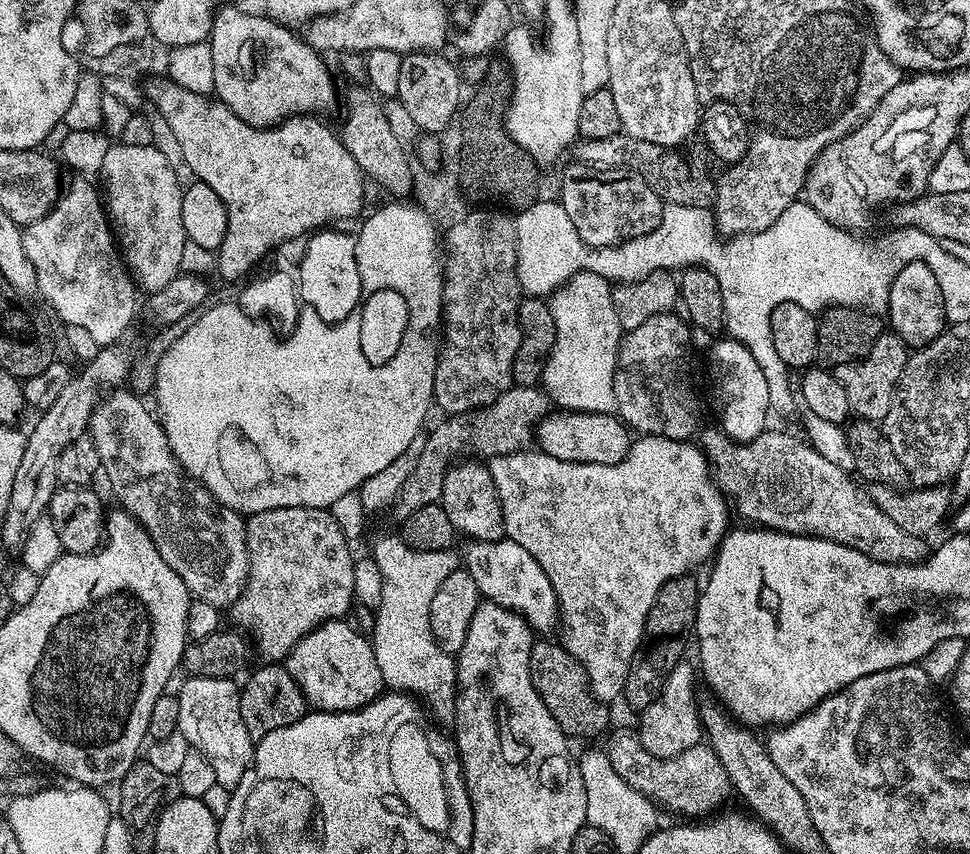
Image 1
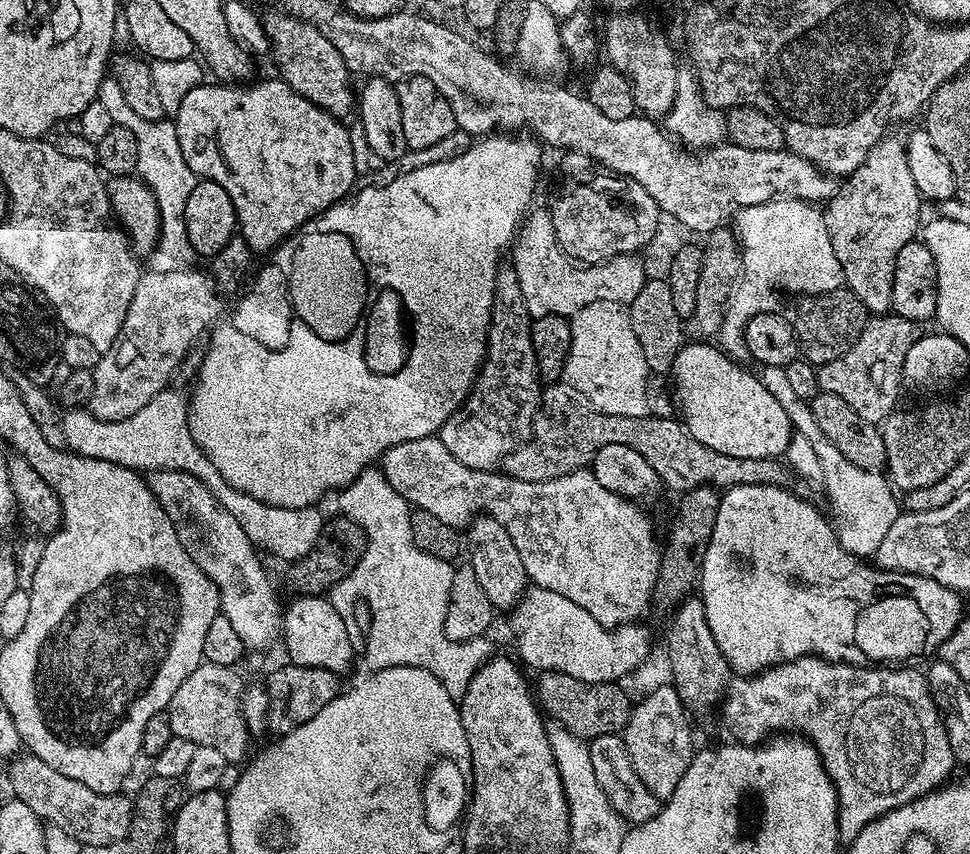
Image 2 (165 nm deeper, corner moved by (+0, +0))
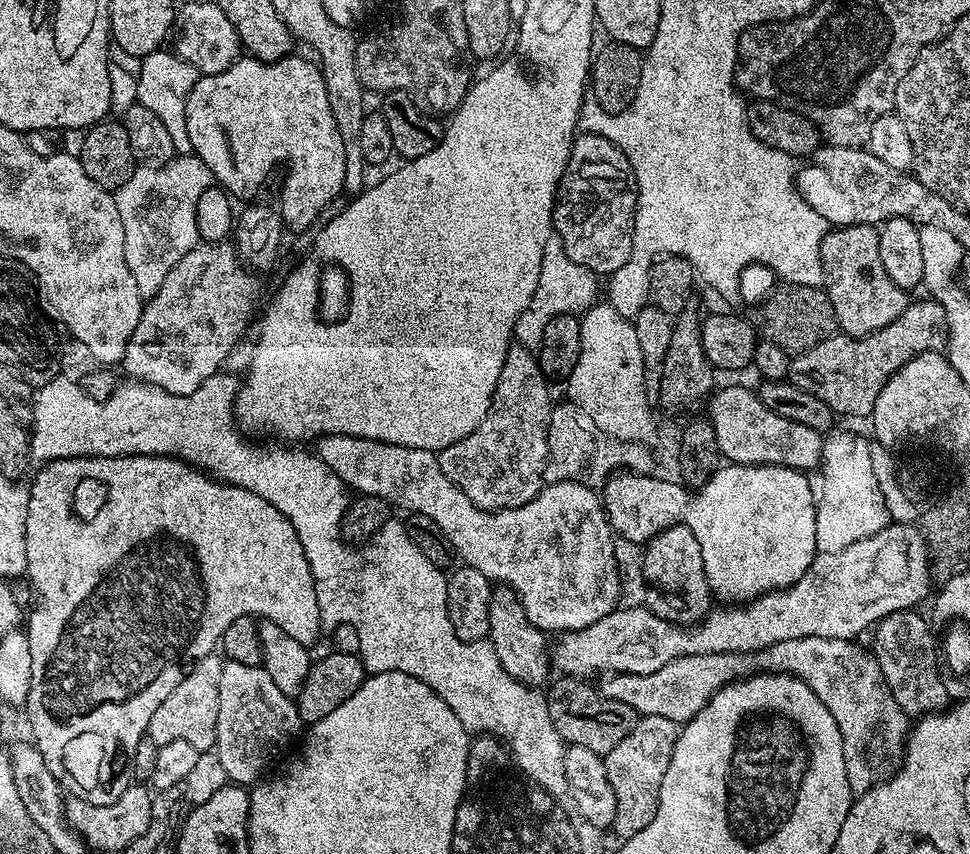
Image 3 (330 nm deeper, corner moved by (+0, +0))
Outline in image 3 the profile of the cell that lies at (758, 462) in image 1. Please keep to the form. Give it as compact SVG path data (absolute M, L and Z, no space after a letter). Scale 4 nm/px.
M557 403L552 409L548 427L548 461L544 467L544 483L578 482L588 488L603 489L611 476L621 470L631 470L637 474L653 471L654 452L647 443L635 440L619 440L607 436L577 404Z

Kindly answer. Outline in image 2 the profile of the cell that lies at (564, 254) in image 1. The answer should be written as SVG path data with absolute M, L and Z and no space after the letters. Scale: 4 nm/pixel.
M535 209L525 217L520 231L512 248L514 261L512 267L518 274L519 286L522 289L522 296L526 301L526 308L533 319L548 316L571 317L584 306L593 302L614 302L625 306L632 304L634 298L638 296L642 286L647 280L641 259L634 254L613 256L609 260L603 260L598 264L579 264L571 256L562 251L557 235L554 234L554 224L551 213L547 210Z

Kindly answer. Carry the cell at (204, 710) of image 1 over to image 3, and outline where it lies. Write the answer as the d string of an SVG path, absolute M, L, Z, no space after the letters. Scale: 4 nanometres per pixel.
M213 654L202 658L191 672L174 686L170 698L154 710L154 718L148 723L147 736L158 745L181 740L190 742L198 751L206 752L216 747L218 730L218 684L222 682L222 670L226 661L223 655Z

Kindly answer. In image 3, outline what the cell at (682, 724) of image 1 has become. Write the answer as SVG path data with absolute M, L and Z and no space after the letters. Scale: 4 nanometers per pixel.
M640 716L634 730L630 730L630 734L626 734L626 738L622 738L622 742L618 742L618 746L604 756L606 778L610 778L610 786L614 786L616 799L616 813L611 827L620 838L638 834L638 830L646 830L646 826L654 822L662 778L666 778L666 769L670 767L678 737L680 728L670 722L670 718Z

